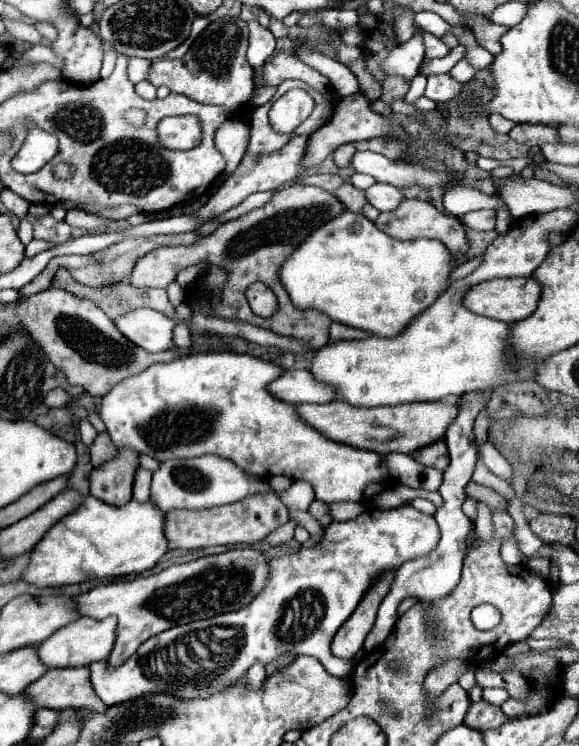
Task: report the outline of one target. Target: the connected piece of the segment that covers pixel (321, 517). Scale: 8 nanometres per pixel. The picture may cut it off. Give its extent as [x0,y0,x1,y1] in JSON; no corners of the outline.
[309,500,333,526]

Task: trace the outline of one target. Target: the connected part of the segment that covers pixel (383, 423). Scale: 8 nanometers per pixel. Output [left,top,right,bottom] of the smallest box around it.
[299,402,457,454]

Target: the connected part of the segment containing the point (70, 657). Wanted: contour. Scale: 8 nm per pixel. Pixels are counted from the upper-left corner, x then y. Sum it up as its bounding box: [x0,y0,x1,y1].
[37,618,117,668]

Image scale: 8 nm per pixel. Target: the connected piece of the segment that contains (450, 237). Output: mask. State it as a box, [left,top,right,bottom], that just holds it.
[375,200,467,258]

